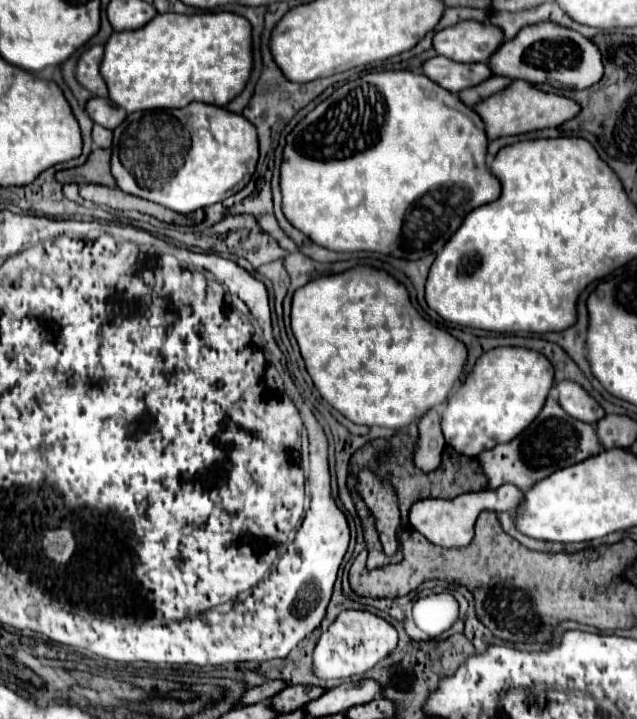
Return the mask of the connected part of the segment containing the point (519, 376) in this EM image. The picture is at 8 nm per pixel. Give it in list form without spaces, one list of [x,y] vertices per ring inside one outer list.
[[[495,347],[483,353],[459,391],[455,391],[441,415],[441,431],[457,453],[475,457],[485,449],[517,437],[541,411],[553,387],[553,367],[537,351],[523,347]]]

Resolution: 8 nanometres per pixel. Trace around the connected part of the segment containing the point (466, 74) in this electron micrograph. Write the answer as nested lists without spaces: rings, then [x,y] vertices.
[[[433,57],[423,63],[421,73],[435,81],[439,87],[447,89],[449,93],[459,93],[467,87],[479,85],[487,77],[491,77],[491,71],[485,63],[453,63],[447,61],[447,57]]]

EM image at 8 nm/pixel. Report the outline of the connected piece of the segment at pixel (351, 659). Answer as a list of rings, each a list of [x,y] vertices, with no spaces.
[[[343,611],[319,637],[313,651],[313,675],[319,679],[349,679],[373,669],[397,645],[397,631],[367,611]]]

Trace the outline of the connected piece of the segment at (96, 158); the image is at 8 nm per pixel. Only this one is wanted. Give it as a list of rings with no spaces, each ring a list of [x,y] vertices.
[[[93,149],[89,159],[85,161],[85,165],[81,165],[79,169],[71,169],[69,171],[71,175],[65,173],[65,181],[61,181],[61,183],[67,183],[67,179],[77,179],[77,181],[83,179],[85,183],[115,187],[115,179],[111,177],[111,171],[109,171],[109,159],[111,159],[109,149]]]

